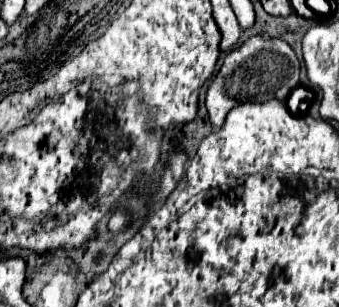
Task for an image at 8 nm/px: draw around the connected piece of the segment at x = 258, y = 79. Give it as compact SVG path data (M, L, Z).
M262 35L250 37L224 59L220 73L212 79L206 91L206 107L214 127L222 127L226 113L244 103L266 103L270 99L286 101L290 89L300 85L300 61L294 49L284 39L268 39Z

